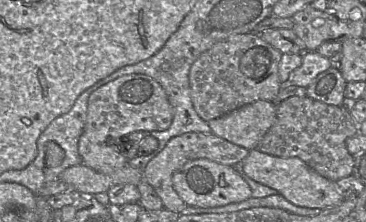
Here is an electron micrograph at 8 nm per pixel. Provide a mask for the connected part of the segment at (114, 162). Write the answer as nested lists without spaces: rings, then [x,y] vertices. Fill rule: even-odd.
[[[145,74],[123,75],[93,91],[88,99],[87,119],[84,131],[78,142],[78,151],[82,164],[93,170],[110,174],[129,163],[119,152],[119,143],[126,135],[137,131],[164,131],[173,121],[173,109],[163,87],[153,78]]]

